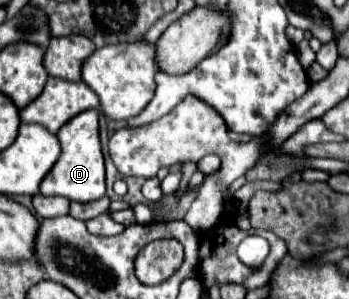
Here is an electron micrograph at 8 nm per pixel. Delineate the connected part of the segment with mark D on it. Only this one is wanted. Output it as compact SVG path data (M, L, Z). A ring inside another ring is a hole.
M88 109L84 113L78 113L58 131L58 139L62 143L62 155L56 161L56 165L50 169L50 173L44 177L40 193L60 195L80 203L104 197L106 185L104 185L104 157L100 151L100 137L98 137L98 109L92 111Z

